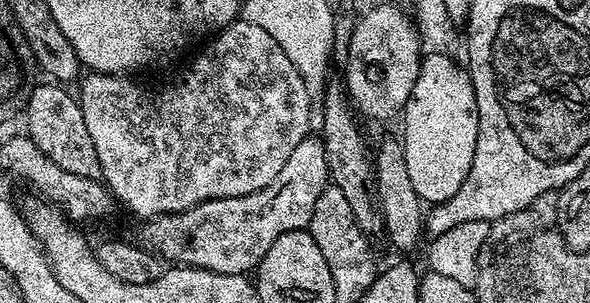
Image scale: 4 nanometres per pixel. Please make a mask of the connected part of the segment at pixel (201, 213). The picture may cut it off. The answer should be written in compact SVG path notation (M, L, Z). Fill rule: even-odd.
M310 134L305 137L295 150L291 150L291 158L283 162L283 170L275 174L275 178L267 186L255 190L246 196L228 196L222 200L208 200L202 204L188 208L183 212L167 214L166 216L155 216L144 221L145 240L152 251L169 262L176 262L181 266L190 268L206 268L209 272L218 272L228 276L245 276L256 269L258 262L271 250L275 238L279 234L287 234L291 230L300 228L308 229L309 220L313 217L315 204L325 193L330 183L329 163L325 153L324 139L315 138Z

